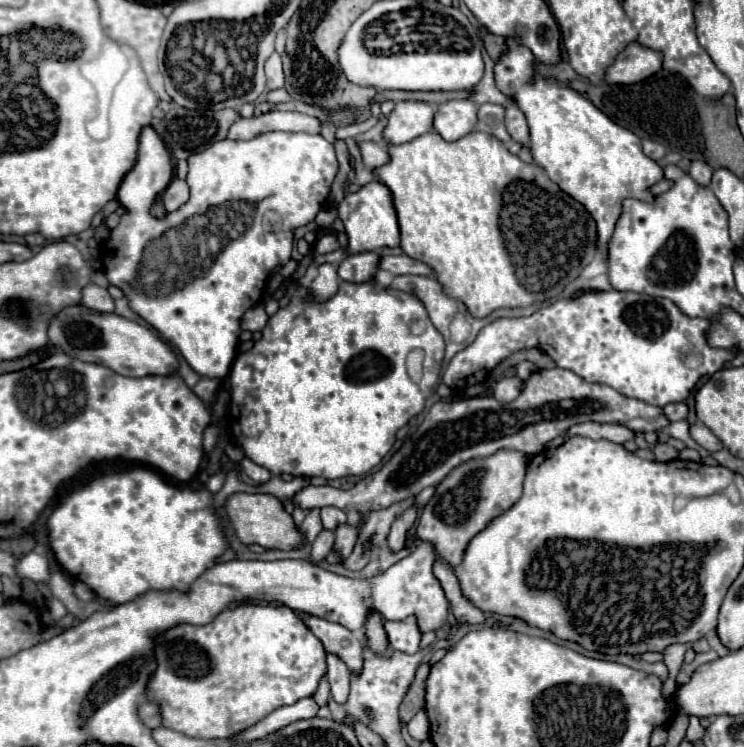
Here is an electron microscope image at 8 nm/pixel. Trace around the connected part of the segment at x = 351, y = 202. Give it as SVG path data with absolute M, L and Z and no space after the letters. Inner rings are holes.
M371 181L365 187L361 187L357 193L349 193L337 205L337 213L345 225L345 233L349 239L349 245L347 245L349 253L375 251L383 247L399 247L399 225L393 209L393 197L391 197L391 191L381 181Z

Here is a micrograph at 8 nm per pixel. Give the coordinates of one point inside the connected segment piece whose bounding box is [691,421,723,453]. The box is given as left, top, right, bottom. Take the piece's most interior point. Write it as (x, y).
(699, 432)

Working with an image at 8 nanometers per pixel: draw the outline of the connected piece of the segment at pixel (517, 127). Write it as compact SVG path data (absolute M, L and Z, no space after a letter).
M509 103L505 107L505 111L507 111L505 113L505 127L507 127L509 135L519 143L529 145L529 127L527 127L523 111L515 103Z

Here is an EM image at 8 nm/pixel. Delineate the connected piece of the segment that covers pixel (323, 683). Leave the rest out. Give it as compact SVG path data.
M327 676L321 679L317 691L313 694L315 702L321 706L327 706L330 698L330 685L327 681Z

